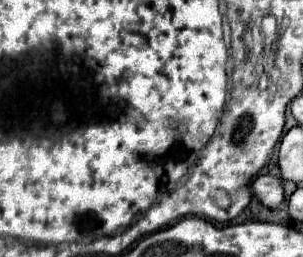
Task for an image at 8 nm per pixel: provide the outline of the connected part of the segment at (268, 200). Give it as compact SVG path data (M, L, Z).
M259 175L253 183L251 183L251 189L253 193L259 197L259 201L265 205L265 207L279 207L285 199L285 193L283 193L283 183L281 179L277 177L271 177L271 175Z

